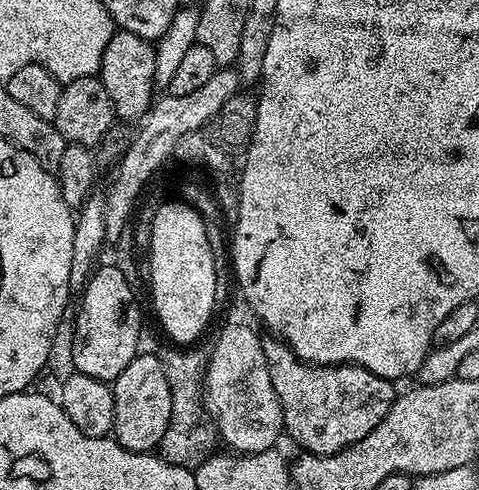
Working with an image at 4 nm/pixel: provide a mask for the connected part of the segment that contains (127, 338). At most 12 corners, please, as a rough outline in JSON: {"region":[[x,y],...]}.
{"region":[[114,265],[82,289],[72,368],[111,382],[141,351],[140,304]]}

